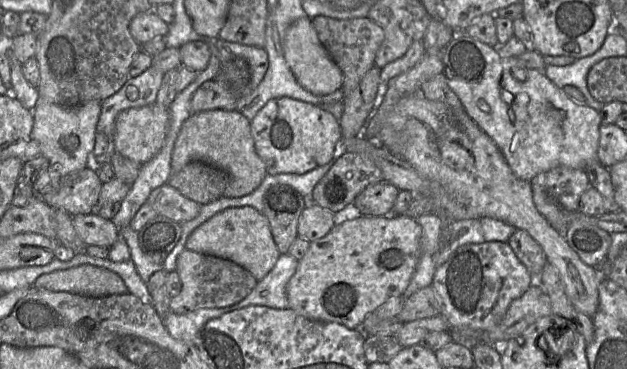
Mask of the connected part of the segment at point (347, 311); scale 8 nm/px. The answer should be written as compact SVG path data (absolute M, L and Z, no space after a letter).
M391 213L386 216L376 217L348 214L340 218L328 234L318 240L310 242L307 252L301 260L299 260L298 267L286 287L289 308L310 320L336 322L349 329L360 329L362 322L371 312L385 303L389 298L401 296L408 287L421 255L421 237L422 228L417 220L402 214Z

